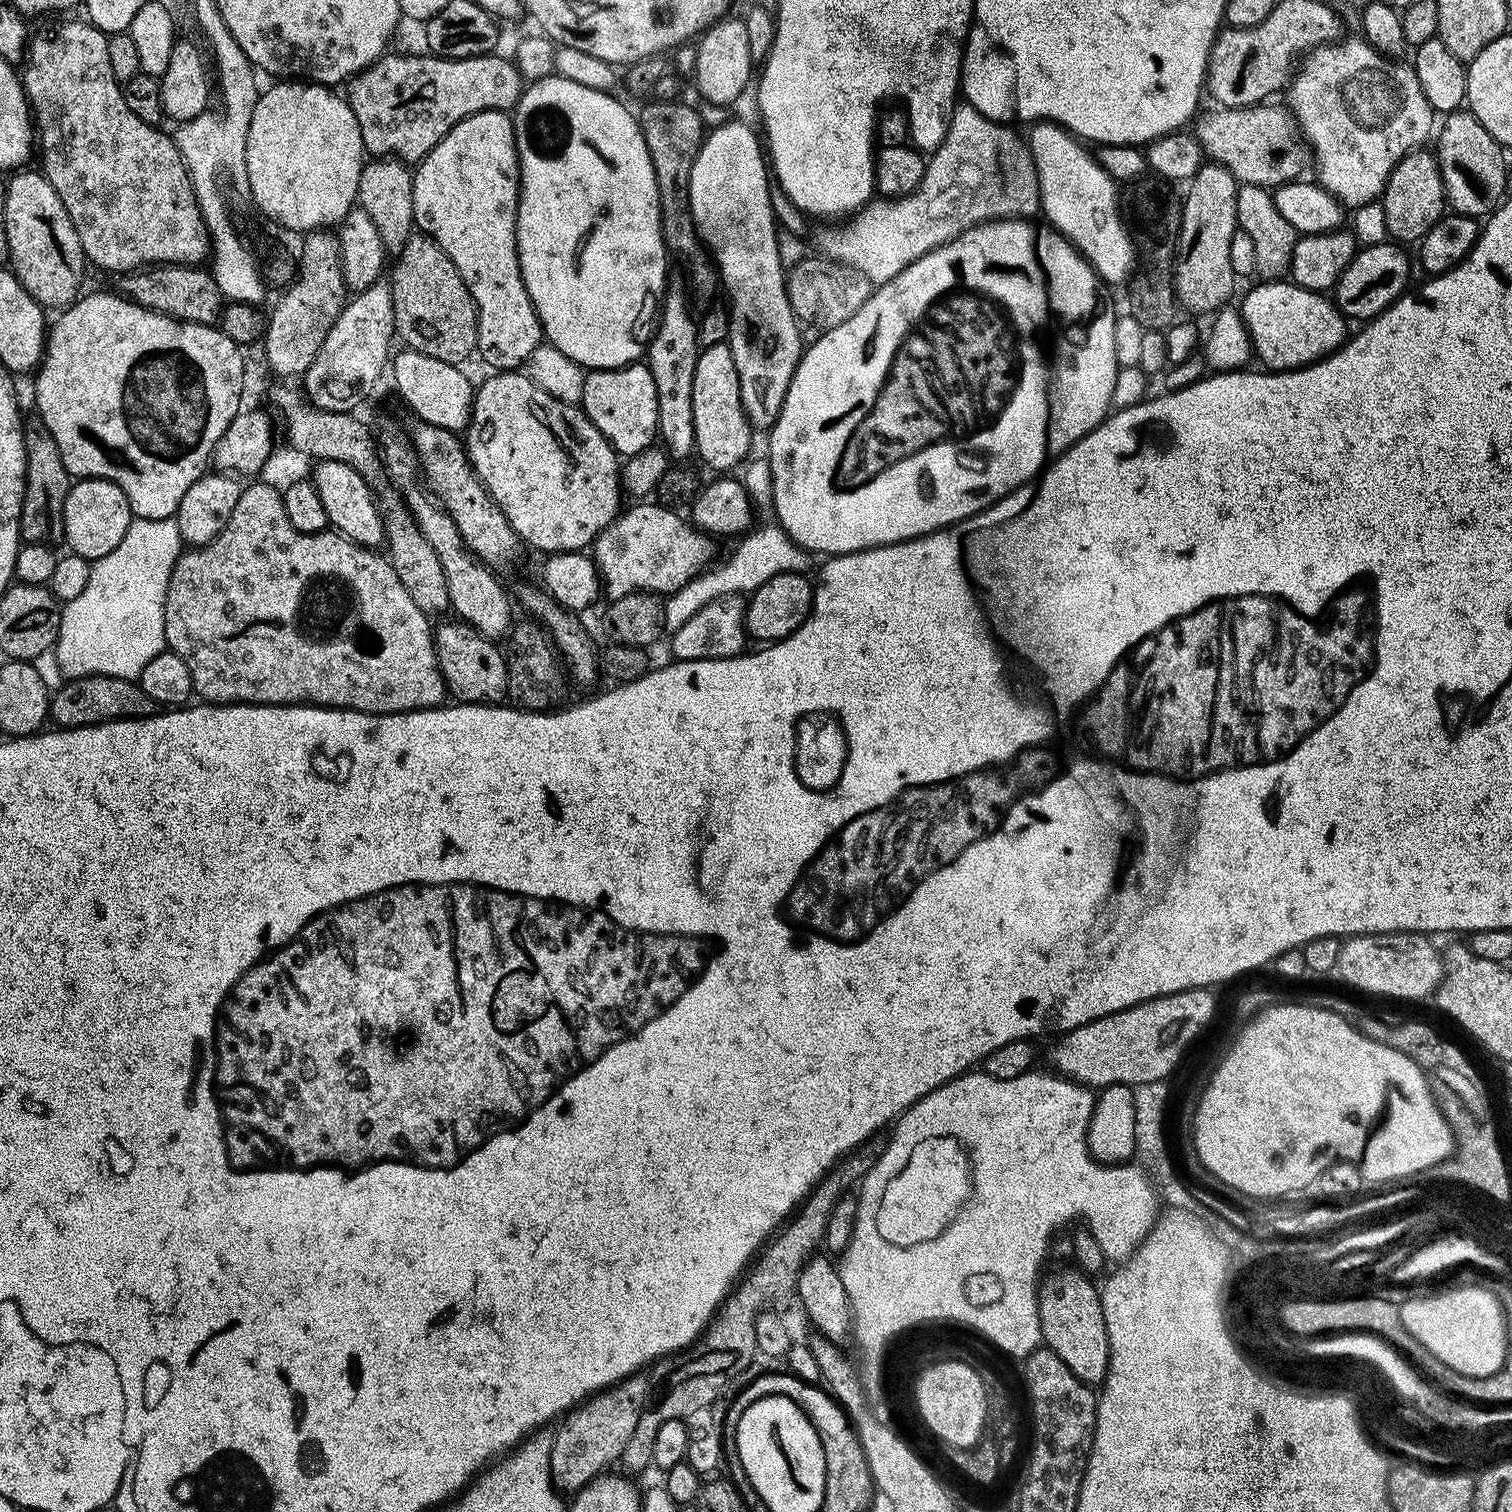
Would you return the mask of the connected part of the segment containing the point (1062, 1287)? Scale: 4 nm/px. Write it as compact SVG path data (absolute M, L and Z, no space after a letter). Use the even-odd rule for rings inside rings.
M1073 1270L1074 1272L1056 1272L1053 1276L1045 1275L1040 1282L1040 1301L1038 1302L1038 1314L1040 1315L1040 1335L1043 1343L1074 1374L1083 1384L1089 1386L1103 1385L1104 1379L1108 1376L1108 1363L1110 1362L1110 1342L1106 1334L1106 1318L1102 1314L1102 1302L1100 1301L1100 1288L1092 1285L1093 1282L1084 1272Z

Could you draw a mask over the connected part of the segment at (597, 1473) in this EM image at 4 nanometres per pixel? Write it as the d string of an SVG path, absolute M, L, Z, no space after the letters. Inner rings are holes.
M644 1374L627 1376L619 1384L577 1404L559 1421L560 1429L552 1436L550 1450L552 1482L559 1491L566 1490L572 1494L582 1490L592 1480L605 1475L611 1469L608 1467L621 1459L626 1442L633 1436L647 1407L651 1394L648 1381L649 1377Z

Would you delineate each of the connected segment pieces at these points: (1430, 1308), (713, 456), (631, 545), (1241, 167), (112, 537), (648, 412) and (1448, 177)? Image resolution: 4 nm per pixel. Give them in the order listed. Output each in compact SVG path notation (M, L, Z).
M1452 1288L1437 1296L1416 1296L1399 1305L1402 1314L1402 1329L1408 1336L1418 1338L1436 1360L1446 1362L1454 1370L1467 1376L1492 1376L1504 1365L1510 1354L1508 1348L1508 1328L1504 1325L1505 1309L1500 1307L1495 1291L1484 1288Z
M727 343L703 349L694 366L694 434L695 455L716 471L713 473L731 473L731 468L739 469L749 459L754 429L742 406L738 366L734 366L734 354Z
M636 502L630 510L619 513L611 526L596 536L592 543L592 557L596 561L596 568L600 572L602 590L609 601L625 597L632 592L655 592L657 594L671 594L686 586L695 576L709 567L708 559L712 556L713 537L700 531L687 519L680 520L680 516L671 507L659 502Z
M1265 102L1250 108L1217 107L1215 111L1195 121L1194 135L1204 148L1205 157L1226 166L1237 182L1275 190L1305 175L1304 167L1310 164L1310 149L1287 107L1275 108L1272 102Z
M80 478L72 485L64 507L64 540L71 551L82 558L95 562L110 554L126 538L126 530L134 517L126 494L109 480Z
M637 362L623 368L597 368L589 371L584 378L582 410L590 418L590 422L594 422L598 431L612 443L621 457L627 458L651 448L657 439L658 390L654 390L654 378L647 363Z
M1467 110L1449 112L1443 117L1443 120L1444 125L1441 128L1439 125L1438 135L1435 137L1435 140L1437 140L1436 148L1434 147L1434 155L1442 174L1444 195L1447 203L1451 207L1453 204L1456 207L1453 209L1461 216L1470 216L1473 218L1487 217L1496 211L1506 192L1507 172L1510 168L1507 163L1504 164L1505 149L1488 133L1486 126L1482 126L1482 122L1478 122L1478 118Z

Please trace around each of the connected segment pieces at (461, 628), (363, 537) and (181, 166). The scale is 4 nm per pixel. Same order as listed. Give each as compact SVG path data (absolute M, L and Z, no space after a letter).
M461 620L446 622L433 633L435 654L447 691L461 703L473 703L475 698L491 704L501 703L508 693L508 664L505 653L493 641L486 639L472 625Z
M322 460L315 467L310 473L310 479L318 490L318 498L322 498L322 507L326 510L329 525L363 548L379 549L385 543L384 523L374 489L364 481L362 474L358 474L358 470L346 466L346 462Z
M81 18L62 21L45 40L33 35L27 45L22 83L38 136L40 132L44 176L58 190L58 198L62 198L62 206L66 206L74 230L78 230L78 242L82 242L89 265L97 264L119 274L157 264L203 265L210 256L209 233L183 156L168 132L159 132L157 125L142 122L126 106L110 66L108 41L102 30Z

